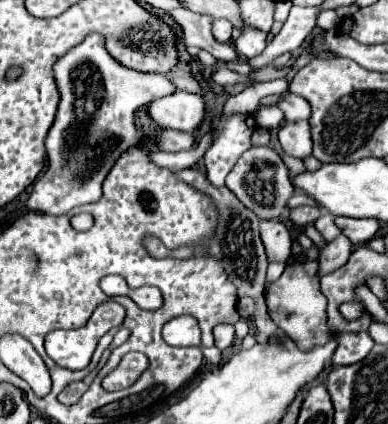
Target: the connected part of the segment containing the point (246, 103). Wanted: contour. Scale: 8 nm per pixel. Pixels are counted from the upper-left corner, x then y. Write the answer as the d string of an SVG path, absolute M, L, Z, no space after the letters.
M284 78L272 80L272 82L258 82L258 84L250 84L246 86L240 94L230 96L226 106L224 106L224 114L254 114L258 110L258 102L260 98L268 96L268 94L282 94L288 88Z

